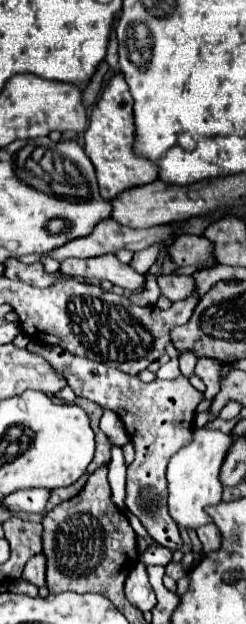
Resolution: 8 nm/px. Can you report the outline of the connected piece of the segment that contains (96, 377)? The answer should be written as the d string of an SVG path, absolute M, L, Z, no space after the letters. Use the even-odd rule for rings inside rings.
M33 340L27 344L31 354L43 356L55 370L59 370L67 384L73 388L77 396L89 398L97 402L101 408L113 410L125 424L125 430L131 434L135 444L135 460L127 468L127 498L125 504L129 510L141 520L153 540L161 546L179 550L181 536L179 528L171 516L167 516L167 464L173 454L177 454L185 444L193 440L193 416L197 404L203 400L203 394L195 390L185 376L175 380L153 380L149 384L141 382L137 376L123 374L121 370L109 368L105 364L73 356L59 346L35 344Z

